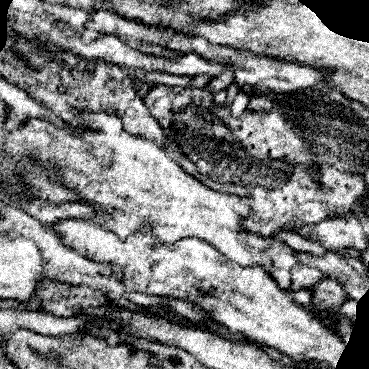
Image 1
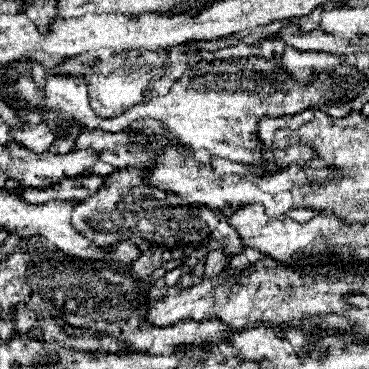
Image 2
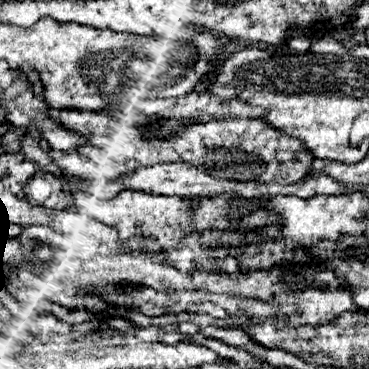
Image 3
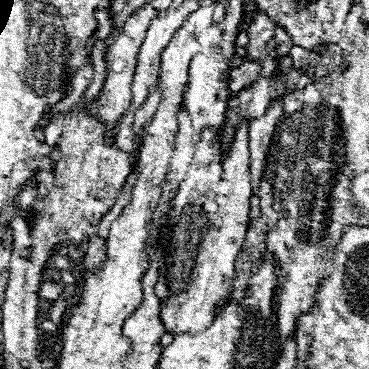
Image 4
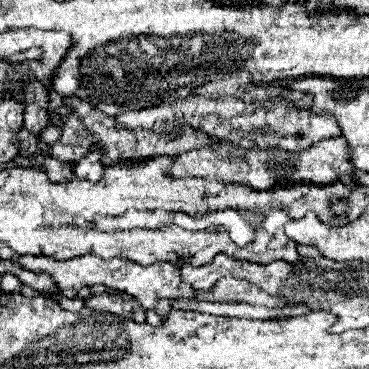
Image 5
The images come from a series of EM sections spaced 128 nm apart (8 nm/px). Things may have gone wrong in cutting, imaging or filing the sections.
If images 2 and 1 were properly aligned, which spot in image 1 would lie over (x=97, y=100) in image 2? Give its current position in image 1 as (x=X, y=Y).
(x=236, y=295)

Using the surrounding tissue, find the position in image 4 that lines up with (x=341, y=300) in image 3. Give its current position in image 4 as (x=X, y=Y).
(x=32, y=307)

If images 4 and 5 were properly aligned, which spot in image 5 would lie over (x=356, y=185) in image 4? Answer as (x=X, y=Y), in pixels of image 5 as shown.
(x=147, y=17)

